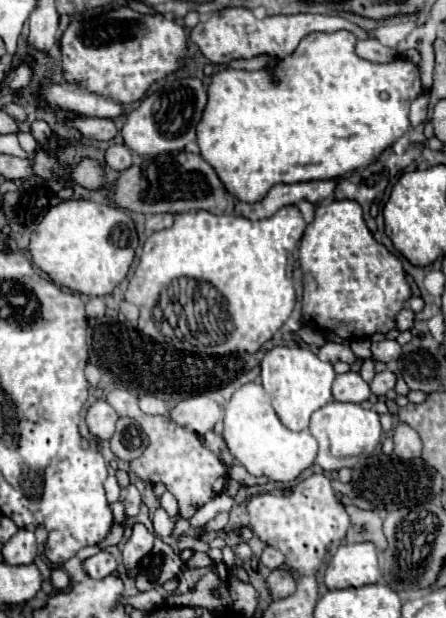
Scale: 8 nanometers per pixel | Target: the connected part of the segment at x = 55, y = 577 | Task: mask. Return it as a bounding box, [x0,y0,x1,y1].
[50,568,70,590]

